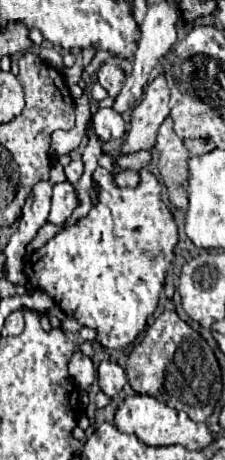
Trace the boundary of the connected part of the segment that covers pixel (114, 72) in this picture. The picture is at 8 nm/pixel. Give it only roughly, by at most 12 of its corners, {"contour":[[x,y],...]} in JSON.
{"contour":[[104,63],[98,83],[116,97],[124,85],[124,71]]}

